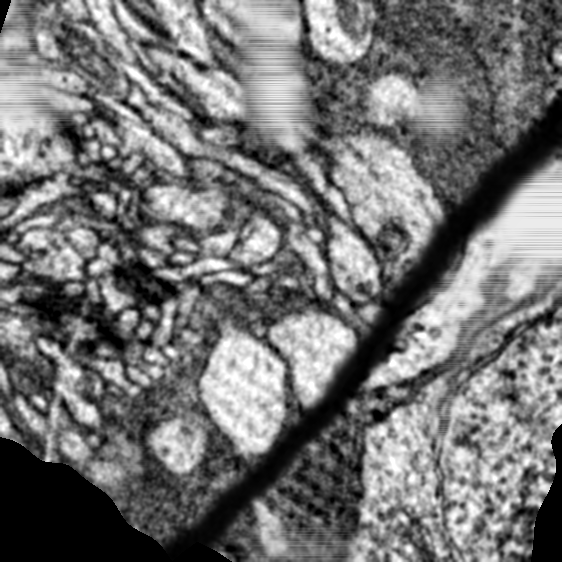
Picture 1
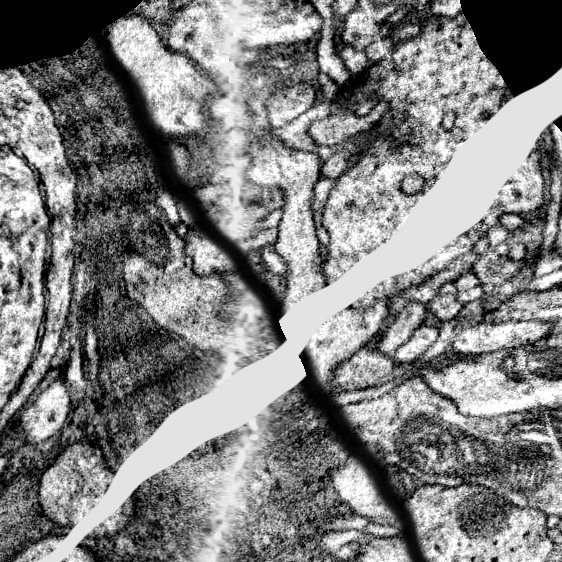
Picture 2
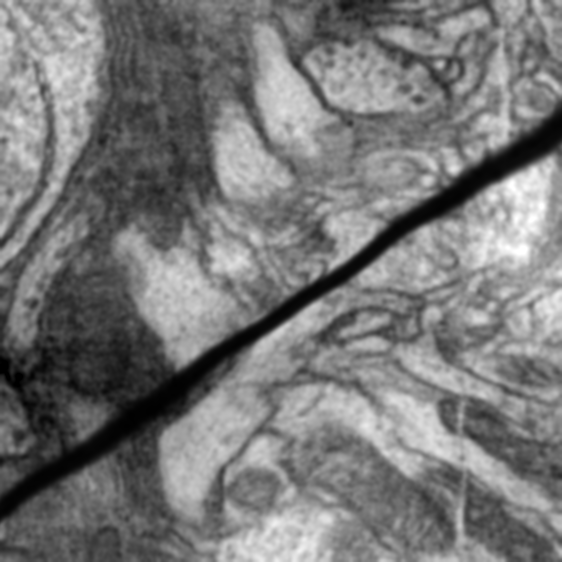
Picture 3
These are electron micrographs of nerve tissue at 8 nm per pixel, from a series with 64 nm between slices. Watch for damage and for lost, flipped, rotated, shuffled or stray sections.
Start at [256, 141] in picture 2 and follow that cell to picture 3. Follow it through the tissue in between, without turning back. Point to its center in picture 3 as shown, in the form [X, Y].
[189, 457]

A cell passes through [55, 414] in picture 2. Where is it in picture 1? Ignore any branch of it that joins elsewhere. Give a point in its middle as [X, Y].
[522, 279]

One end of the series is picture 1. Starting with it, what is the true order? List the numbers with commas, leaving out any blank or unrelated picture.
1, 3, 2

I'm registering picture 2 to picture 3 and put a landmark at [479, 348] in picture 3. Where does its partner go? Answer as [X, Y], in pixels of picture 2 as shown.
[524, 292]

